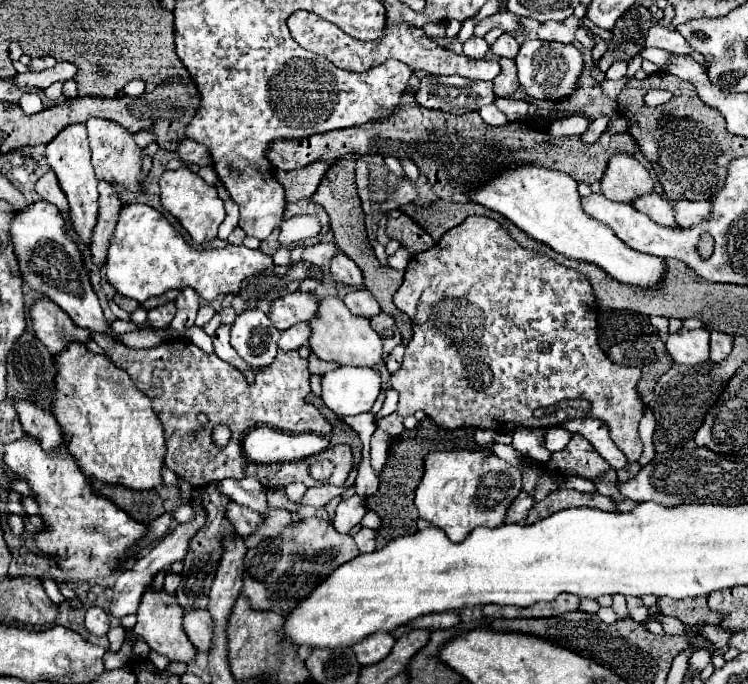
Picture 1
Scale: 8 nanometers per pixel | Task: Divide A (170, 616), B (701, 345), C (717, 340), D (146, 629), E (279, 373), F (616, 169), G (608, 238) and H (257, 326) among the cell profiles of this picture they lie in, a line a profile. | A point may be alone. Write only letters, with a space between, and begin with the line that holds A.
A D
B
C
E
F
G
H

